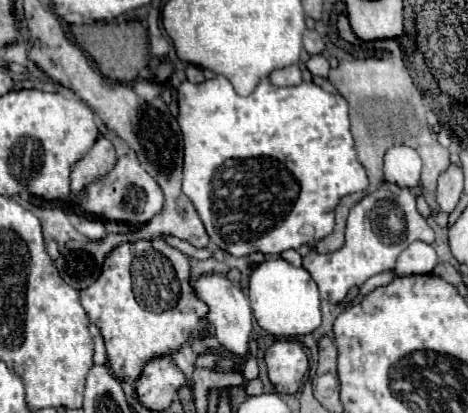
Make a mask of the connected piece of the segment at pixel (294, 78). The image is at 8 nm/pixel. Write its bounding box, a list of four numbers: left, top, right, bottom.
[270,66,302,86]

